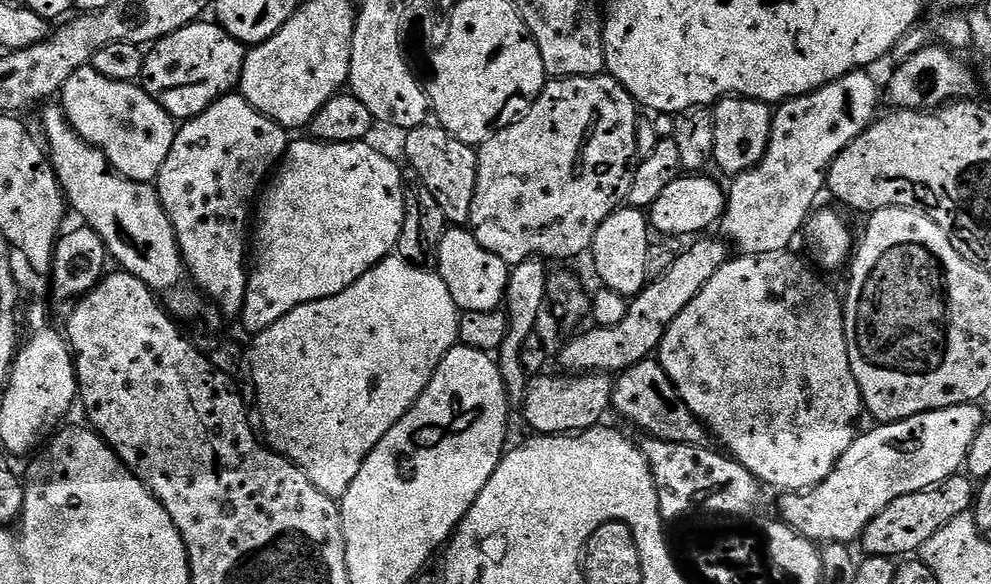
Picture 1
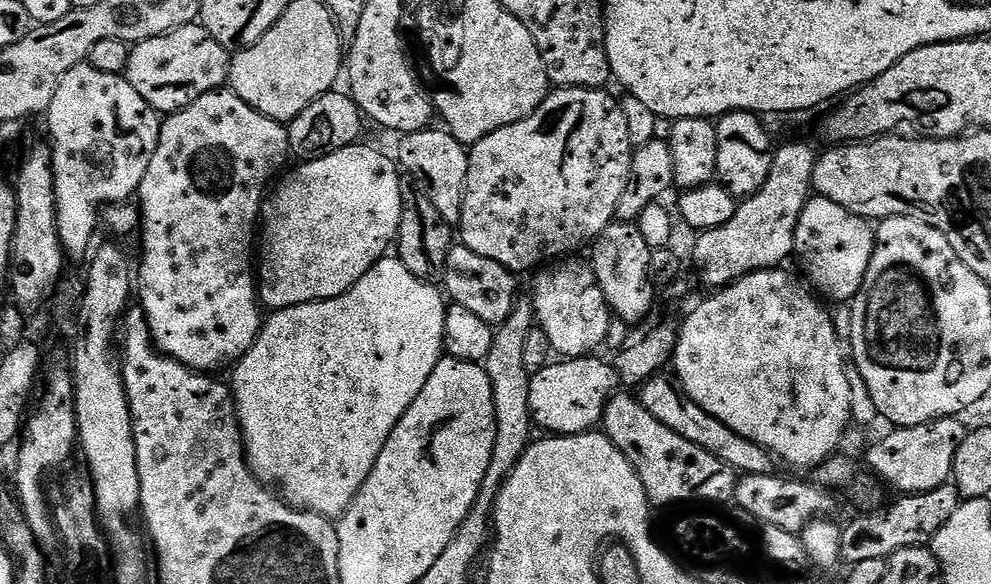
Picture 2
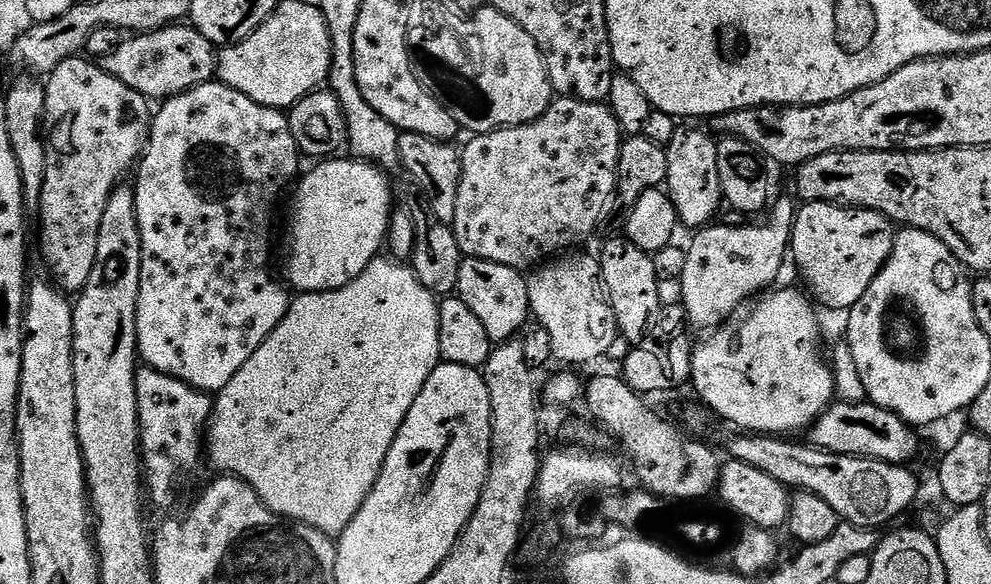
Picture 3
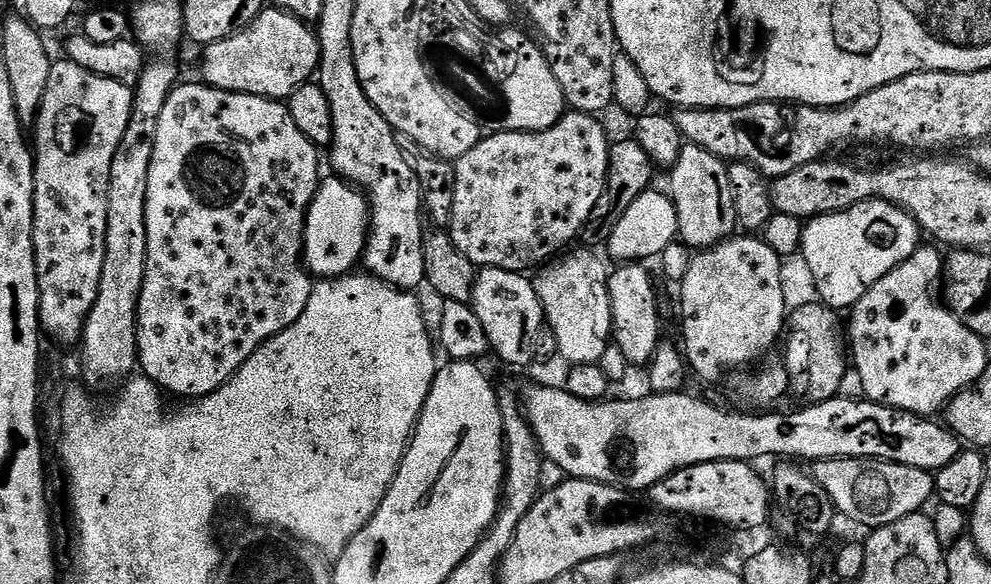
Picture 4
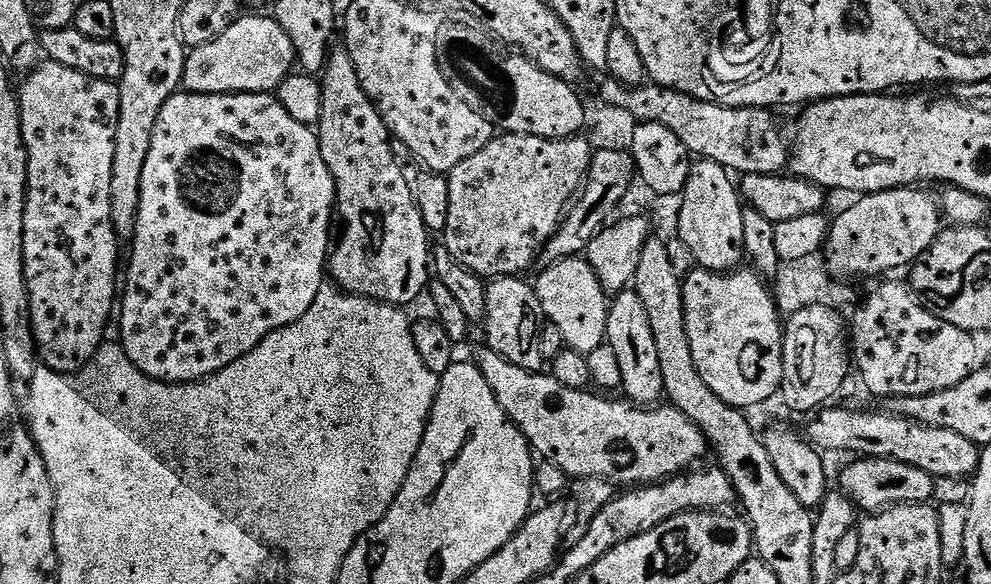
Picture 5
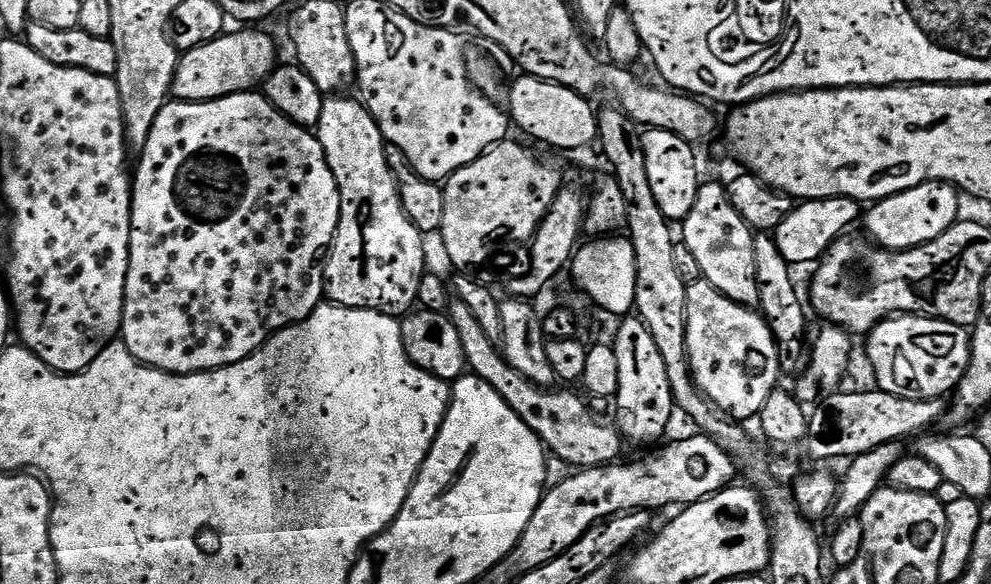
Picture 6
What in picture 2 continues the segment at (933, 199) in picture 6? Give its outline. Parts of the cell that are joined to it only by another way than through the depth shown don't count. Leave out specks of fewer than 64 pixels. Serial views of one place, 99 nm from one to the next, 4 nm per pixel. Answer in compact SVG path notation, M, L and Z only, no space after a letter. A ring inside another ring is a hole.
M813 195L798 218L794 242L795 259L800 259L805 274L812 279L811 287L820 288L821 297L829 296L832 302L855 300L876 249L876 233L869 221L850 214L850 210L842 210L830 198Z

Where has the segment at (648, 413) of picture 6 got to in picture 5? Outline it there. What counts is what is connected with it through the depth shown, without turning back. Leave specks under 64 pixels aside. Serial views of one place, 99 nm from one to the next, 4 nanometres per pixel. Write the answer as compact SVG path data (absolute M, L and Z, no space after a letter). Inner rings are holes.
M625 290L611 297L605 330L606 343L614 346L614 354L618 354L618 362L622 369L622 392L625 392L623 395L636 406L655 405L659 401L656 399L664 396L662 362L658 362L654 330L650 330L646 306L642 306L642 298L638 298L636 291Z

